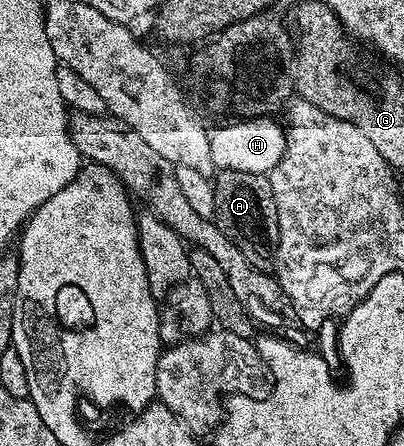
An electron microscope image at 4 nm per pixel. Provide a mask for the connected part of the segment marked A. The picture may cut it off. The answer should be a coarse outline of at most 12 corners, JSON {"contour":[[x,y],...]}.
{"contour":[[219,171],[214,218],[273,273],[280,226],[269,175]]}

